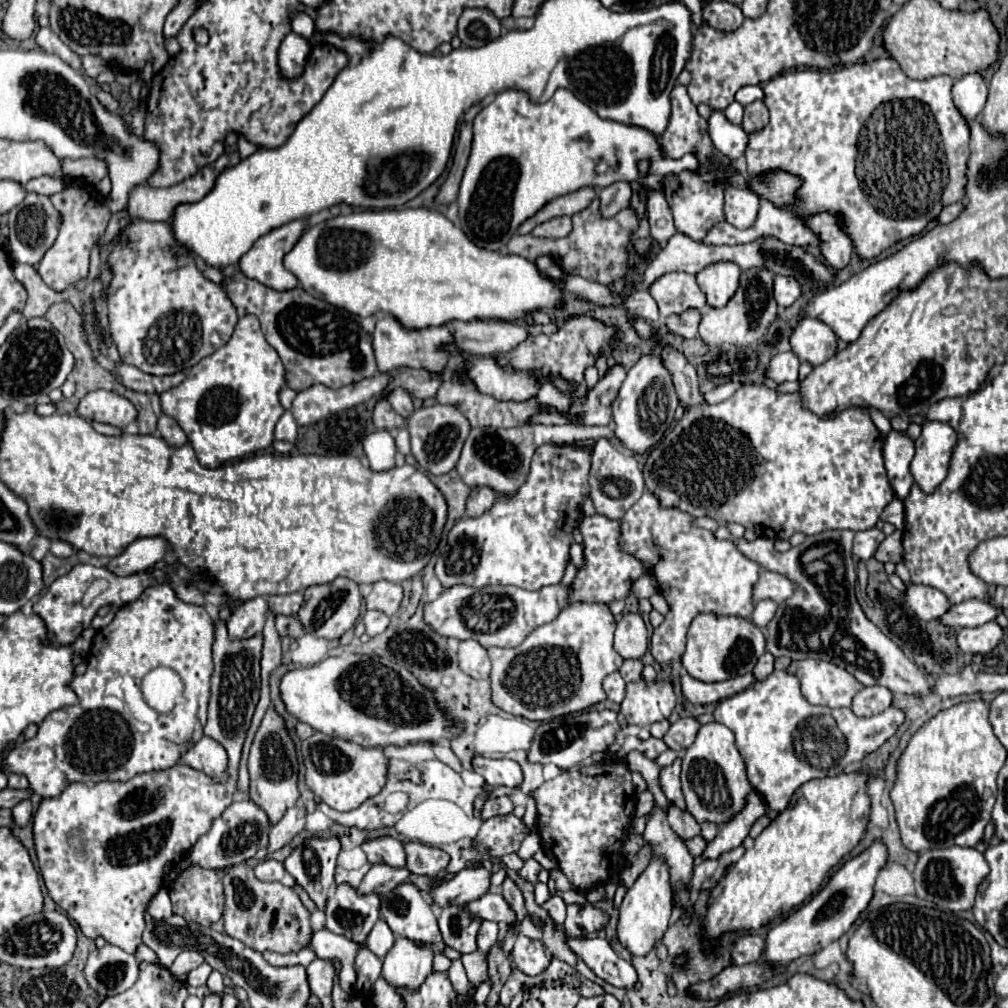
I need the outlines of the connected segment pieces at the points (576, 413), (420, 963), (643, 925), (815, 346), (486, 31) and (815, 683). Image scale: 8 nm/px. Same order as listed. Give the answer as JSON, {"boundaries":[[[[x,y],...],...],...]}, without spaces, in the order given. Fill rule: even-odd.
{"boundaries":[[[[616,363],[606,371],[604,377],[600,377],[600,381],[592,389],[580,395],[576,387],[570,381],[566,381],[562,375],[550,377],[550,381],[556,385],[560,393],[572,397],[570,409],[562,415],[568,419],[578,417],[580,419],[578,425],[608,425],[612,419],[612,401],[616,399],[624,379],[626,379],[626,369],[620,363]]],[[[396,937],[392,949],[384,957],[382,975],[394,987],[416,989],[432,971],[434,951],[428,945],[418,945],[406,937]]],[[[654,855],[636,883],[628,889],[622,905],[620,905],[620,919],[618,919],[618,939],[632,955],[646,955],[656,941],[668,929],[668,919],[672,913],[672,885],[670,885],[670,869],[666,861]]],[[[800,319],[794,327],[794,333],[790,335],[792,351],[810,365],[822,365],[822,361],[828,361],[838,353],[834,331],[824,325],[818,319]]],[[[464,9],[458,21],[458,37],[470,49],[488,45],[500,37],[500,21],[488,9]]],[[[792,661],[788,673],[796,675],[802,685],[802,695],[812,705],[850,707],[852,697],[864,687],[846,669],[828,661]]]]}

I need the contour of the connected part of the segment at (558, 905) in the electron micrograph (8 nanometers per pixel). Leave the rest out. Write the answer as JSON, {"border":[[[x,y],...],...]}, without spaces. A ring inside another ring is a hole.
{"border":[[[550,897],[546,903],[544,903],[544,909],[550,913],[550,917],[562,925],[564,919],[566,919],[566,903],[560,899],[560,897]]]}

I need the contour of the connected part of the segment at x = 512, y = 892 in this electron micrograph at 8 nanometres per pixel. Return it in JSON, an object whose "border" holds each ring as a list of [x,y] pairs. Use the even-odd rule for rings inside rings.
{"border":[[[504,879],[504,883],[502,883],[502,889],[504,889],[504,899],[510,903],[510,907],[516,911],[516,915],[518,915],[518,921],[520,921],[520,917],[524,919],[528,913],[526,913],[526,907],[524,907],[524,897],[522,897],[522,891],[520,891],[520,887],[512,881],[512,879]]]}

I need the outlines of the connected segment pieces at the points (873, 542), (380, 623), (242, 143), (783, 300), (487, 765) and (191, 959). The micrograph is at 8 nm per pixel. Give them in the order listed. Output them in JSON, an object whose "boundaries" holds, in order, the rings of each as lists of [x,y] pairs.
{"boundaries":[[[[872,527],[868,531],[858,531],[856,537],[854,537],[854,555],[858,559],[862,559],[862,561],[872,559],[876,549],[878,549],[878,545],[884,539],[886,539],[886,535],[880,529],[876,529],[876,527]]],[[[366,611],[362,621],[366,625],[366,635],[368,637],[376,637],[376,635],[384,633],[386,625],[390,623],[390,619],[384,613],[380,613],[380,611]]],[[[238,137],[238,151],[240,151],[240,157],[242,159],[246,159],[246,157],[250,157],[252,153],[256,153],[260,147],[258,145],[254,145],[254,143],[250,143],[246,137]]],[[[778,275],[774,279],[774,297],[780,307],[790,307],[802,295],[802,285],[794,277]]],[[[474,757],[472,761],[474,771],[486,779],[492,787],[506,785],[506,787],[516,787],[522,783],[522,769],[516,761],[510,759],[488,759],[488,757]]],[[[186,949],[186,951],[182,951],[178,957],[176,957],[176,961],[174,961],[174,965],[170,967],[170,971],[178,977],[178,975],[182,975],[182,973],[190,973],[192,969],[196,969],[198,965],[202,965],[202,955],[198,953],[198,951],[190,951],[190,949]]]]}

